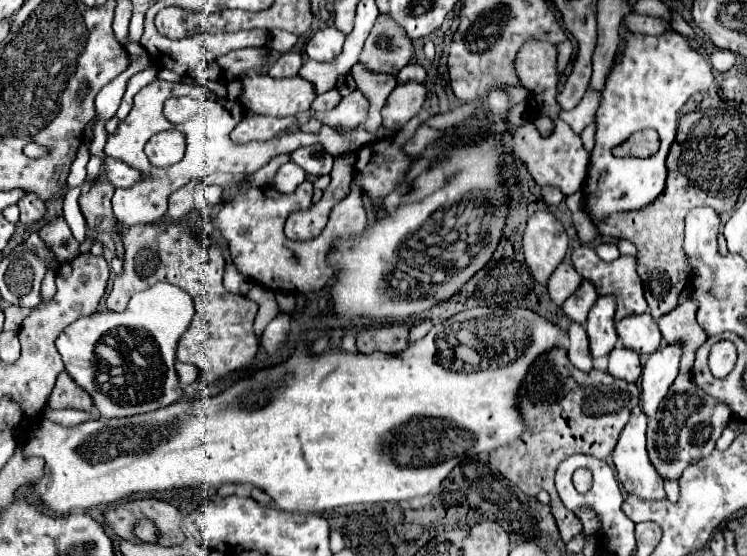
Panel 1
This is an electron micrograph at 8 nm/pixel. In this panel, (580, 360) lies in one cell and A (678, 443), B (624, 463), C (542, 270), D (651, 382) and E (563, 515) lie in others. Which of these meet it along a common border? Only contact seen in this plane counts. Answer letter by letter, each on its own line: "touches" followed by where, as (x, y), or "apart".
A: apart
B: apart
C: apart
D: apart
E: touches (573, 363)

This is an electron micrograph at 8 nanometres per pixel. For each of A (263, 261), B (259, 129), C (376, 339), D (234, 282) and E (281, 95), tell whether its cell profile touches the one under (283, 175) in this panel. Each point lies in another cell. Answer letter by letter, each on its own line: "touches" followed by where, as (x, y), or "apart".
A: touches (290, 192)
B: apart
C: apart
D: apart
E: apart

